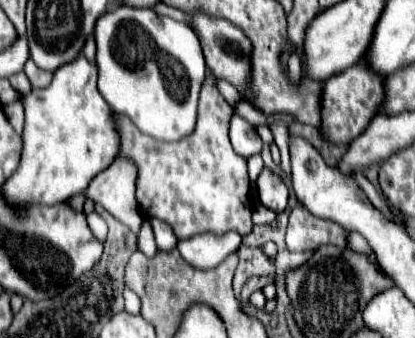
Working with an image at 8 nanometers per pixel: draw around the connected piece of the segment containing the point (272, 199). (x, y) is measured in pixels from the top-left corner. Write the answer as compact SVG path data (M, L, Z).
M263 169L263 173L257 179L257 195L259 195L259 201L267 209L273 209L275 213L281 213L287 209L289 189L283 183L283 179L269 169Z

